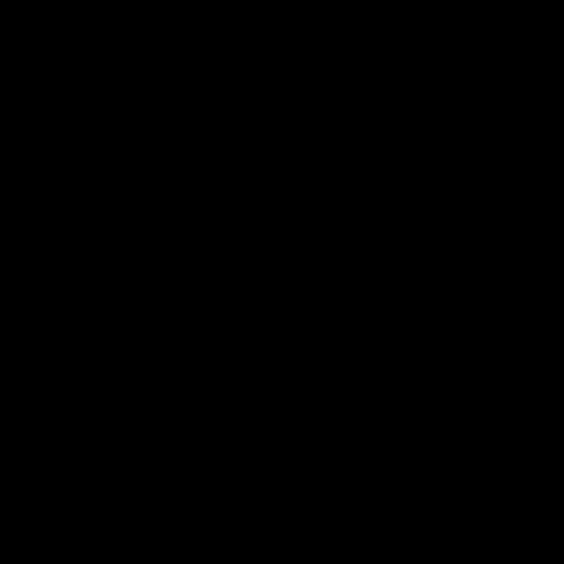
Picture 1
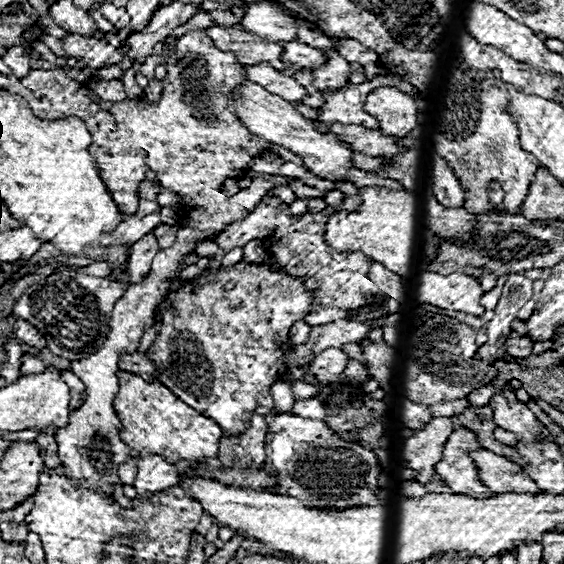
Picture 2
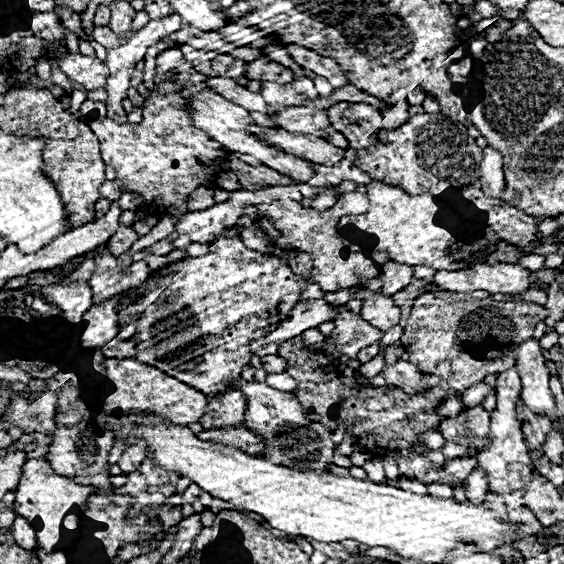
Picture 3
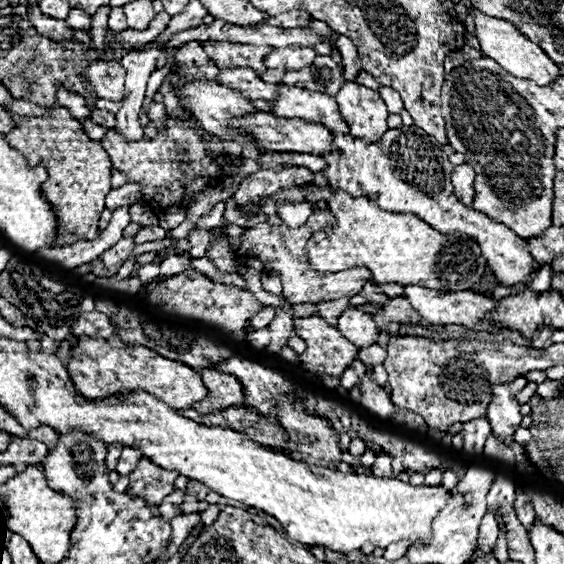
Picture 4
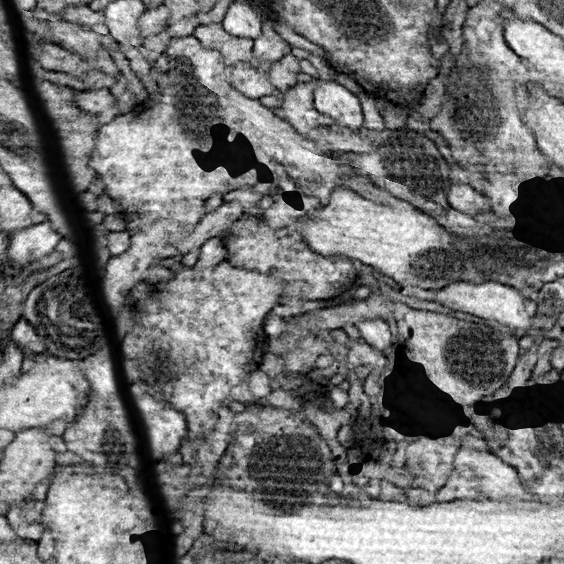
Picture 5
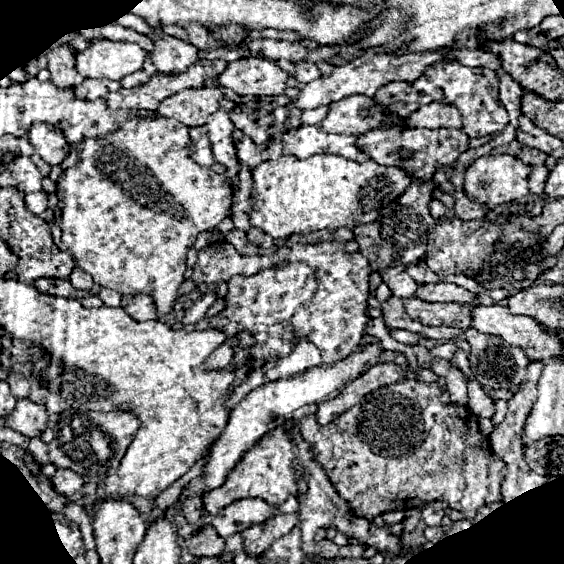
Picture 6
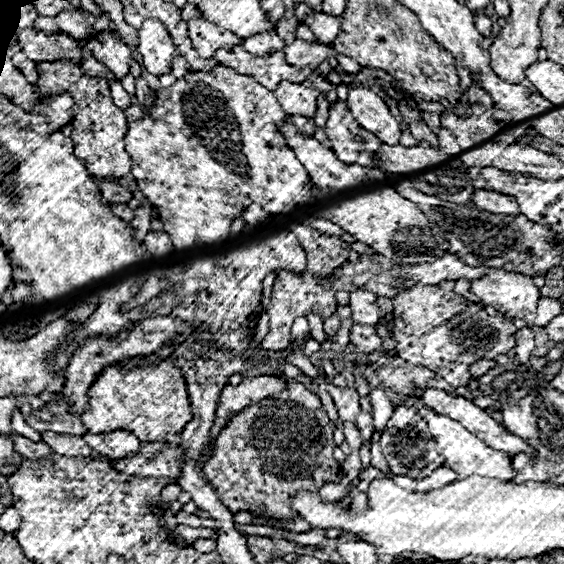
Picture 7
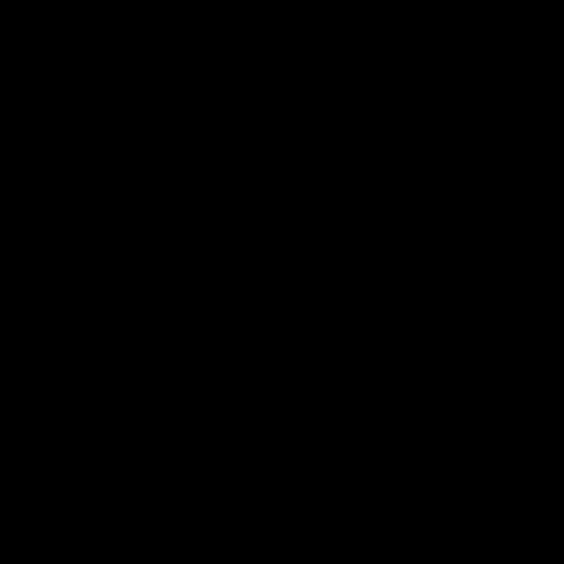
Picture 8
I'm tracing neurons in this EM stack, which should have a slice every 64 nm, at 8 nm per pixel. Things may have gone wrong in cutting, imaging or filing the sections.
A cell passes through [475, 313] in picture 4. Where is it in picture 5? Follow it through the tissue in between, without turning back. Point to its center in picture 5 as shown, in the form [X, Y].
[490, 300]

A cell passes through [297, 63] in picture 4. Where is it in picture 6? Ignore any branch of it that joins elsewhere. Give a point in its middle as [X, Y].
[171, 56]

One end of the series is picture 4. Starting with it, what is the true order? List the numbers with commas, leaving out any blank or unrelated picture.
4, 3, 2, 5, 7, 6

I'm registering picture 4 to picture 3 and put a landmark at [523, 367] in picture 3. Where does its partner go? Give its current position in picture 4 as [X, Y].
[497, 416]

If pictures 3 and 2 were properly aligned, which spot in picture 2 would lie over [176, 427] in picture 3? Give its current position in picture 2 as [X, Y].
[191, 458]

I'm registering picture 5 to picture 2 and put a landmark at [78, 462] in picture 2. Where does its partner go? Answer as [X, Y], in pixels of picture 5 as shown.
[89, 458]

